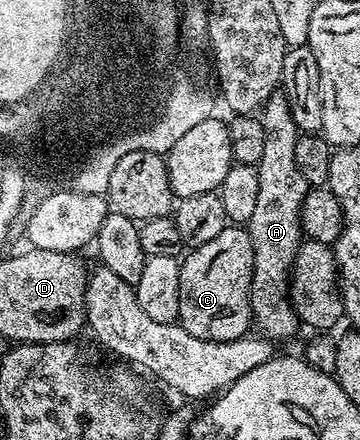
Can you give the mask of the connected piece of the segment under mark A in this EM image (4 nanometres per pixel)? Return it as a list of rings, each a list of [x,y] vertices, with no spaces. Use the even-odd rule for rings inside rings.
[[[275,91],[269,96],[259,119],[264,128],[264,142],[263,152],[257,164],[258,201],[254,213],[245,225],[251,238],[253,254],[249,305],[252,308],[252,323],[258,333],[266,339],[278,342],[277,340],[291,337],[301,326],[288,297],[289,277],[292,275],[294,258],[297,257],[303,243],[301,212],[304,198],[311,186],[295,163],[295,143],[301,133],[291,116],[283,91]]]

